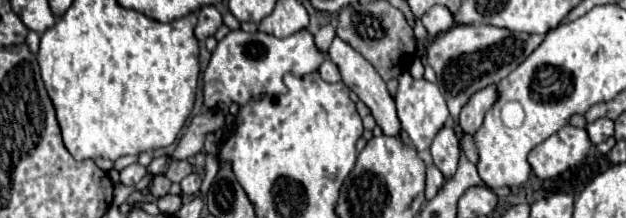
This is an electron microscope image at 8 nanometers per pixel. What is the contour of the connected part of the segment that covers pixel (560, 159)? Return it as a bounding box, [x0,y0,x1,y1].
[528,125,592,179]

